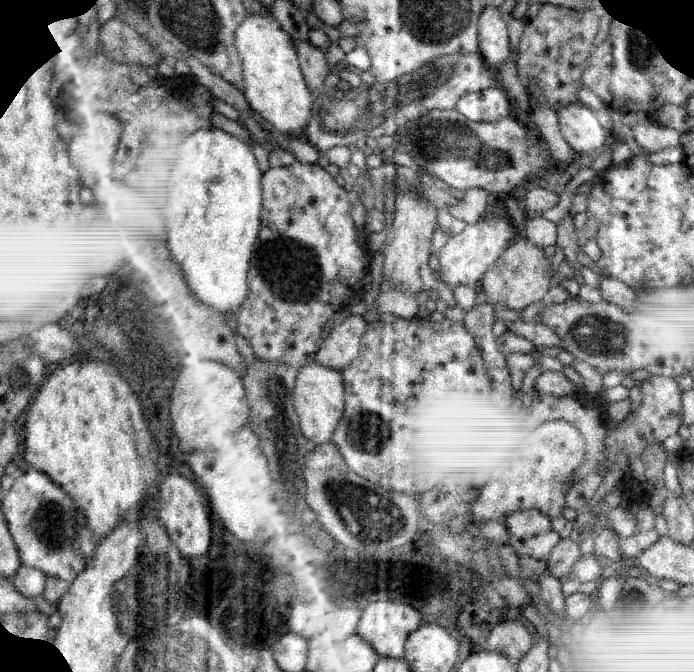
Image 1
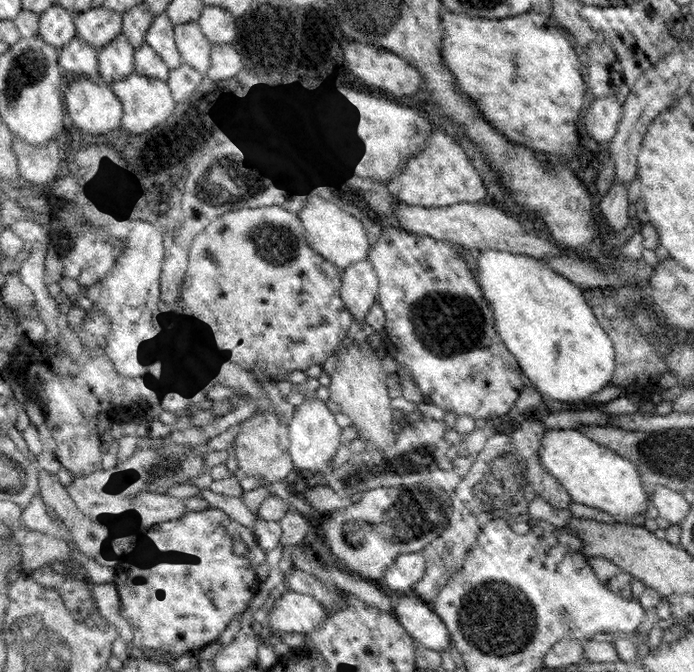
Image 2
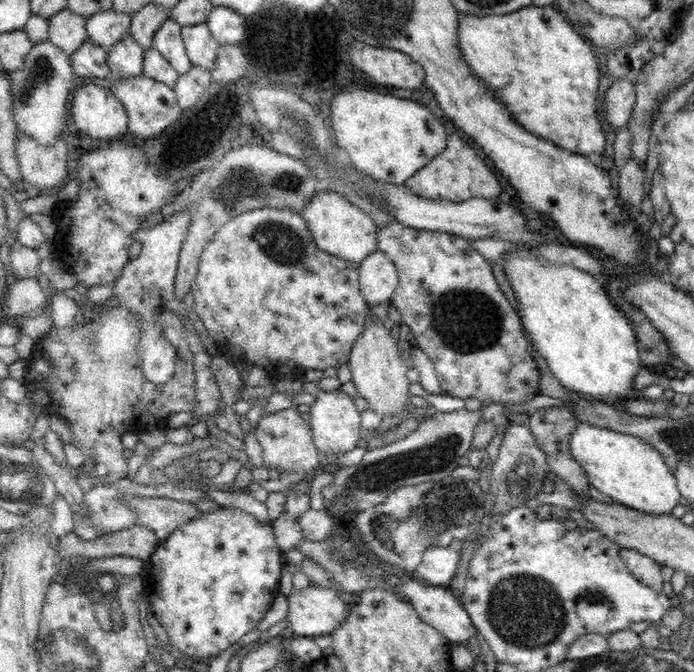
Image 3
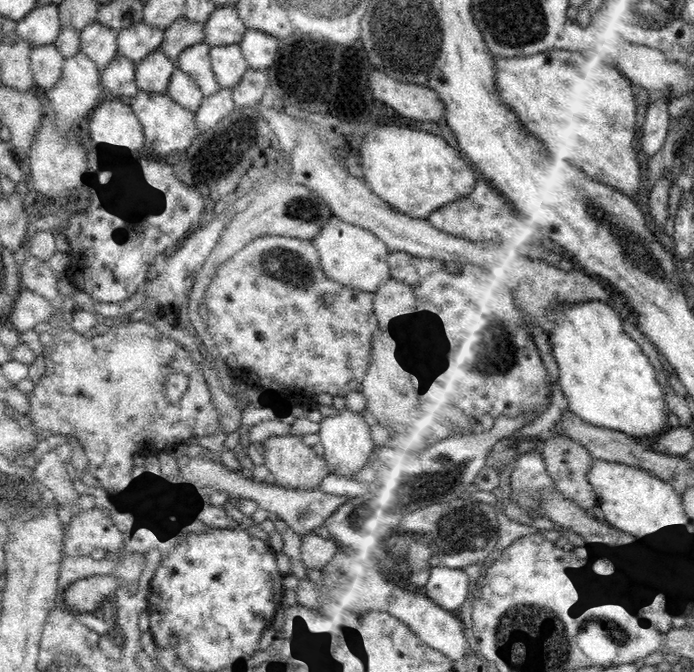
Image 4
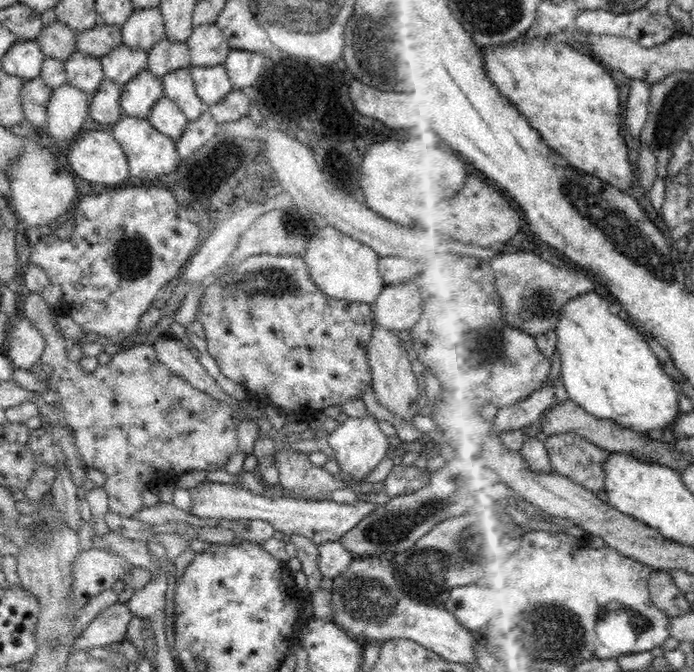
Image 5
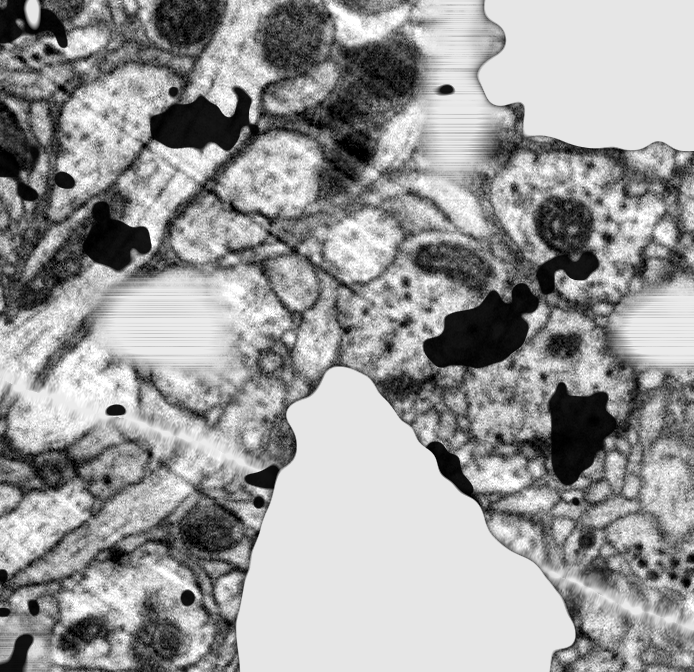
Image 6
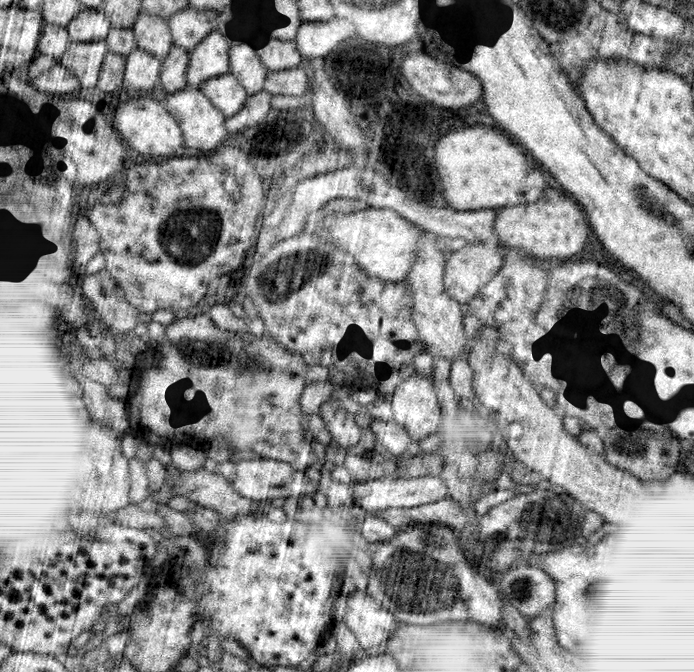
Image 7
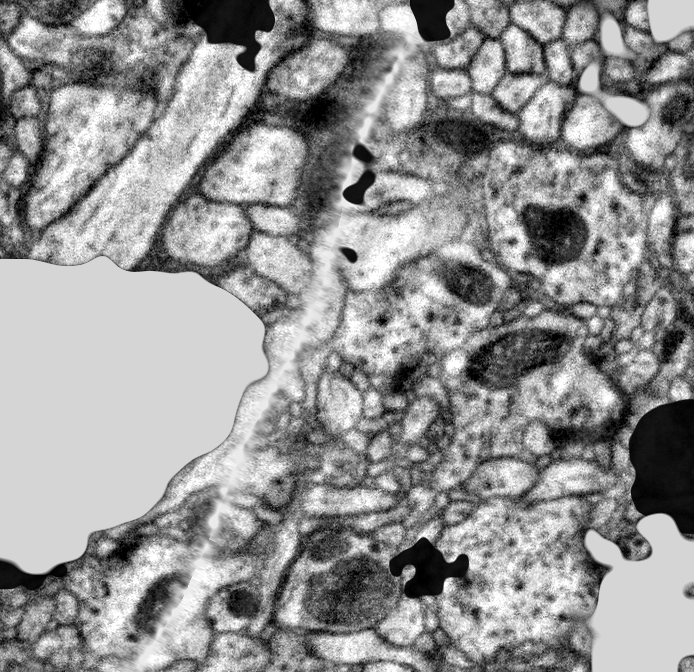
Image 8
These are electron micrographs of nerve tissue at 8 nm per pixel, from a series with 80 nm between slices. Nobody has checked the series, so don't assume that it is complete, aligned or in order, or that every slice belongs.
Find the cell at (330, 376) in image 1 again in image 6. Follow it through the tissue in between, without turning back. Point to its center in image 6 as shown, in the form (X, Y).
(359, 247)

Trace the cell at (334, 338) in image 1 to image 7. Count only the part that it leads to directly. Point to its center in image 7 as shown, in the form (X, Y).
(468, 270)

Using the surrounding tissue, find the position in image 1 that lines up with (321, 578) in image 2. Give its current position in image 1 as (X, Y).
(547, 147)

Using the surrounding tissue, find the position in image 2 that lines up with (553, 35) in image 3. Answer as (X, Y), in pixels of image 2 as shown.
(545, 43)

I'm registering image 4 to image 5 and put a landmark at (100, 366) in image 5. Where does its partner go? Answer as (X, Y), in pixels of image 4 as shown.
(95, 333)

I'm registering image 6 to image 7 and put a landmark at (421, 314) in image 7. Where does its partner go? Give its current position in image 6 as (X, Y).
(339, 317)

